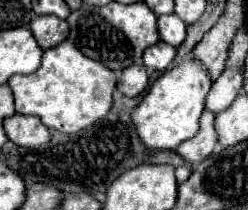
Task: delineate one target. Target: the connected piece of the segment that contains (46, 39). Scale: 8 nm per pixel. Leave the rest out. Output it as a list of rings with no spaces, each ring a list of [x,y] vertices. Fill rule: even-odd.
[[[38,16],[30,22],[30,30],[42,50],[58,46],[68,36],[68,22],[58,16]]]

